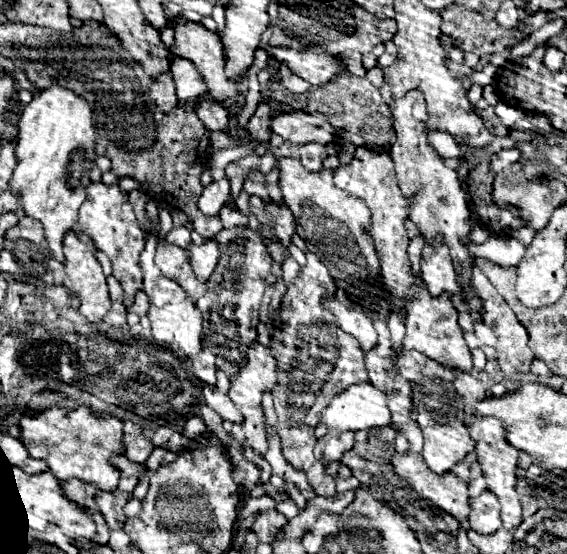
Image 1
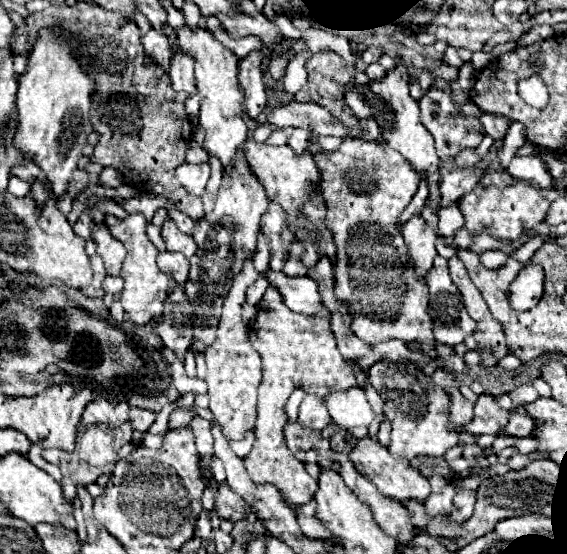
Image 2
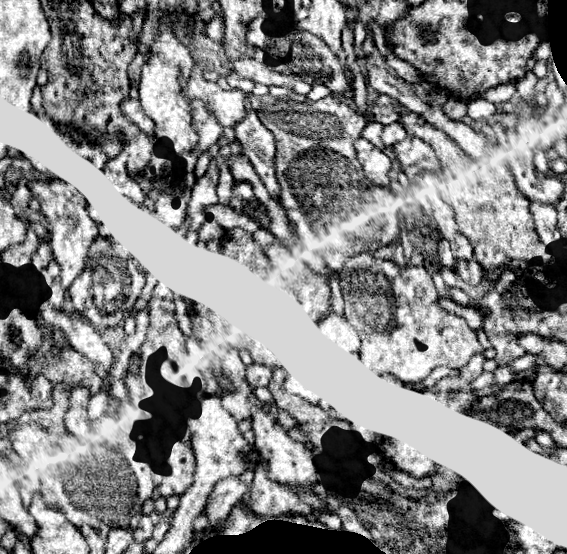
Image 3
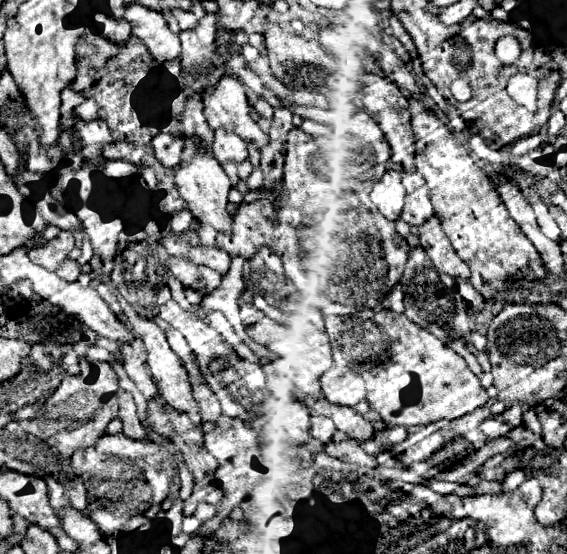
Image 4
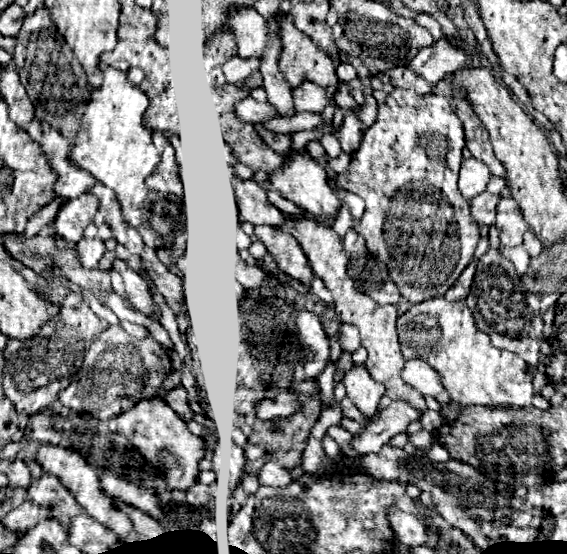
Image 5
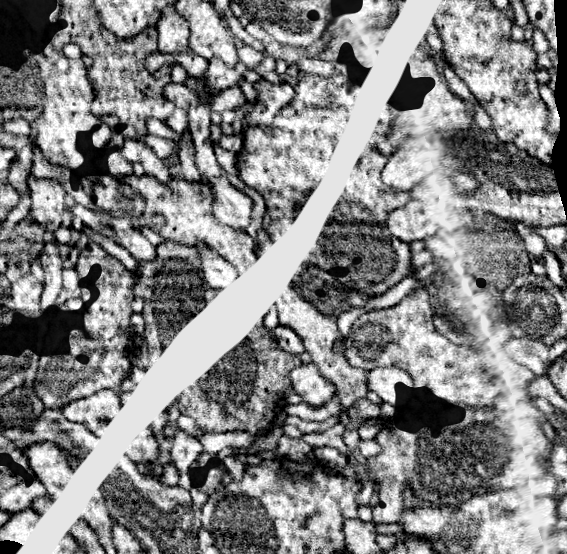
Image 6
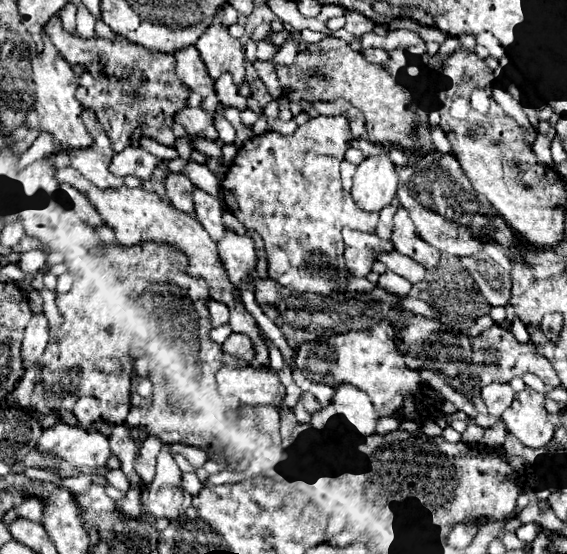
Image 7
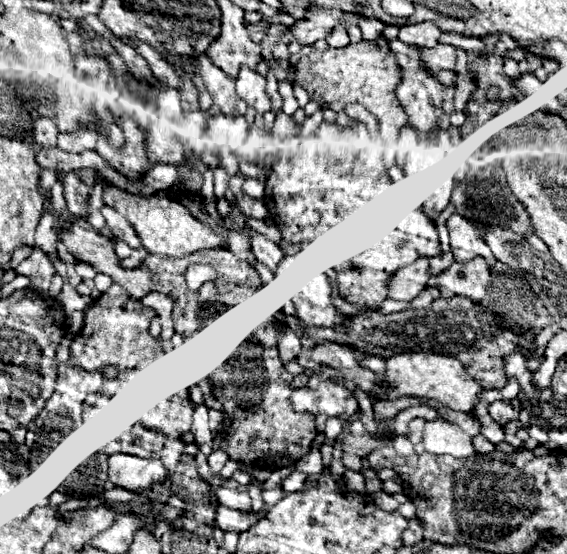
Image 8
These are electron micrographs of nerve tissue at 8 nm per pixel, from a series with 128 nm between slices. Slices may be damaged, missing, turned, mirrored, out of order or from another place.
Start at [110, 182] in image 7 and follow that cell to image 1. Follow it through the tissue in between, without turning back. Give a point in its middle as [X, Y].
[204, 257]

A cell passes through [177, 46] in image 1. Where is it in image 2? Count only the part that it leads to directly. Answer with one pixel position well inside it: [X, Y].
[223, 116]

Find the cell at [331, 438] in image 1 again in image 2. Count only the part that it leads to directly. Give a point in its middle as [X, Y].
[313, 413]

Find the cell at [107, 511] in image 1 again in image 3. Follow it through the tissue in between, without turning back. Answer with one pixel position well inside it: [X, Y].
[60, 550]

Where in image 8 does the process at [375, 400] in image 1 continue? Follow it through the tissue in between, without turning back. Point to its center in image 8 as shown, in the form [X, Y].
[442, 438]

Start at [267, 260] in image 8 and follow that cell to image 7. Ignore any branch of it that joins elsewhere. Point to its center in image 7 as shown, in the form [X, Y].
[208, 210]

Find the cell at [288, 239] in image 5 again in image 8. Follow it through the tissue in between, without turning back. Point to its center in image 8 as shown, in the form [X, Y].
[289, 344]

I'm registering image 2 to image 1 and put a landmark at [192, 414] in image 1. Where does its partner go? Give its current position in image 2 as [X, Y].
[166, 402]

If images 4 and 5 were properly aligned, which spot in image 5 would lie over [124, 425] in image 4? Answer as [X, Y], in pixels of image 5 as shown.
[167, 397]

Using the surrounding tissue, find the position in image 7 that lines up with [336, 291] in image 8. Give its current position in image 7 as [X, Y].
[270, 264]

